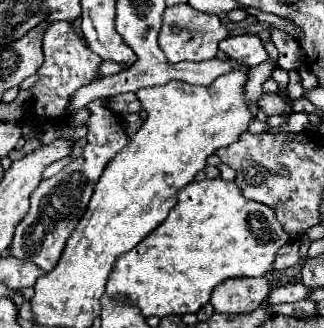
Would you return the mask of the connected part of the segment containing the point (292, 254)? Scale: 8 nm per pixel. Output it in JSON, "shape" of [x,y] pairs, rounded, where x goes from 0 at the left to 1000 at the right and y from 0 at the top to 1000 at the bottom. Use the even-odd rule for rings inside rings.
{"shape":[[[895,732],[883,738],[858,768],[852,768],[852,793],[840,805],[846,823],[883,823],[907,805],[920,805],[920,738],[914,732]]]}

